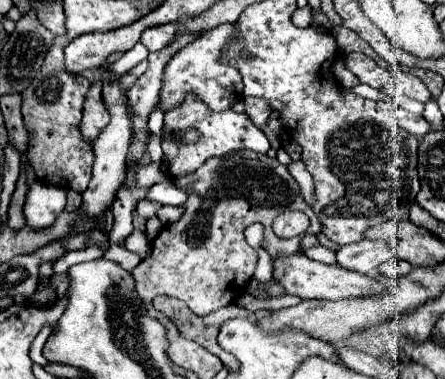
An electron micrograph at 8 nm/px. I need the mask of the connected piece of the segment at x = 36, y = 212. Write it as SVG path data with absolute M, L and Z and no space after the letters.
M31 183L27 201L23 207L25 221L33 229L45 229L49 227L59 213L63 213L67 203L67 191L59 185L45 185L45 183Z

